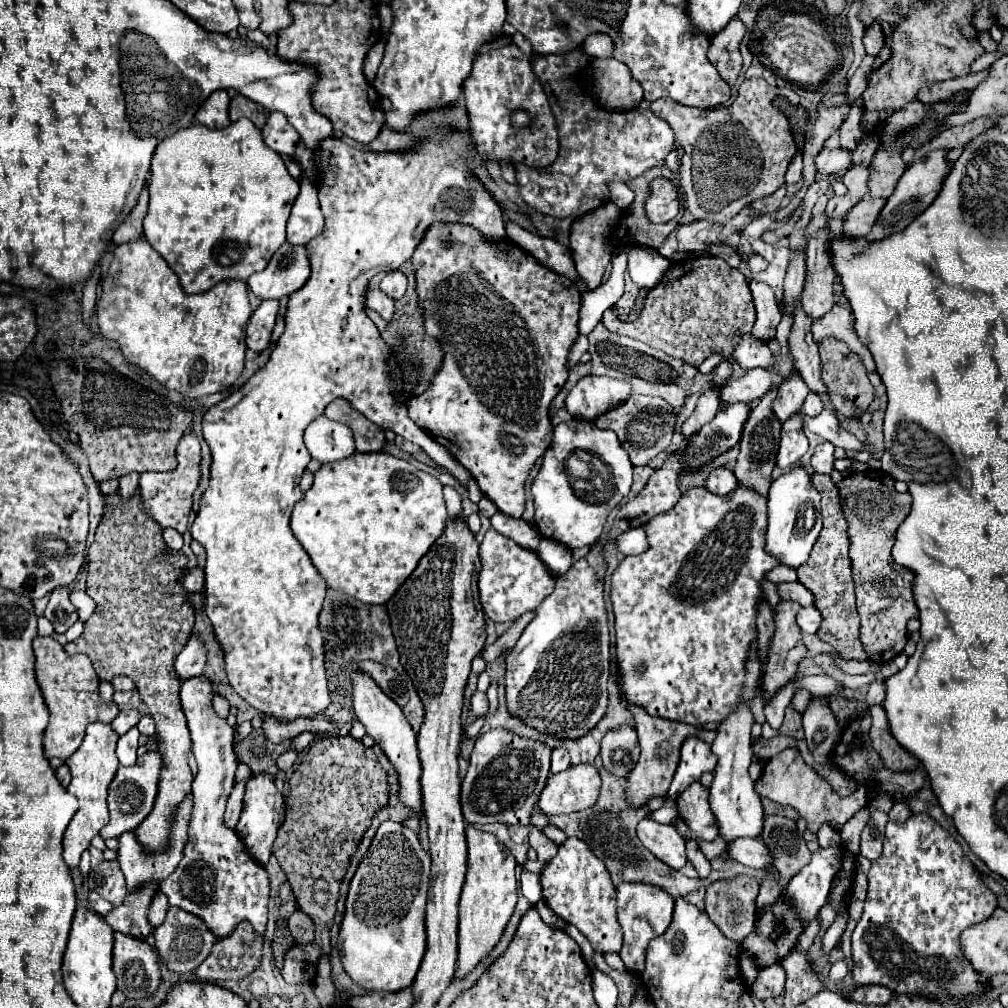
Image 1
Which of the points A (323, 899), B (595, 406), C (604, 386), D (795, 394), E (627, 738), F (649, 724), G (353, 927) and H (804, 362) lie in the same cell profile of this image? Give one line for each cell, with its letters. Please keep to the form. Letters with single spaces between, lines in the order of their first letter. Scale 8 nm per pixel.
A
B C
D
E
F
G
H

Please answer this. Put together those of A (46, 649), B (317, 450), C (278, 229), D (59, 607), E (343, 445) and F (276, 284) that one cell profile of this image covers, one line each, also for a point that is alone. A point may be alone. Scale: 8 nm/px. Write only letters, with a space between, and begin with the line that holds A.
A
B E
C
D
F

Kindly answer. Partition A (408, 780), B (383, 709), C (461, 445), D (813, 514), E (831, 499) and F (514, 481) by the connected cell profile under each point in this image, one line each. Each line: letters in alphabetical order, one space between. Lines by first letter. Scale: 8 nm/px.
A B
C F
D
E

